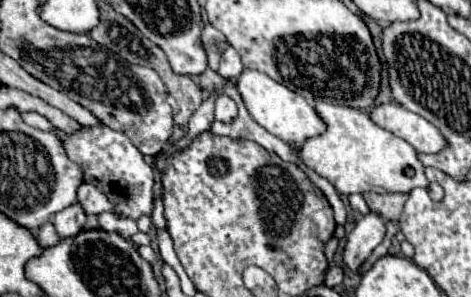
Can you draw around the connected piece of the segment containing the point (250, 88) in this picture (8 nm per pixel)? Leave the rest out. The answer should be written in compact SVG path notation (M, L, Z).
M244 68L240 78L236 80L236 88L238 88L238 92L240 92L240 96L242 96L248 112L250 112L250 116L260 126L264 126L268 132L272 132L278 138L282 138L286 144L300 146L306 138L324 132L324 122L320 120L316 110L300 94L288 90L286 86L282 86L276 80L272 80L264 72Z

